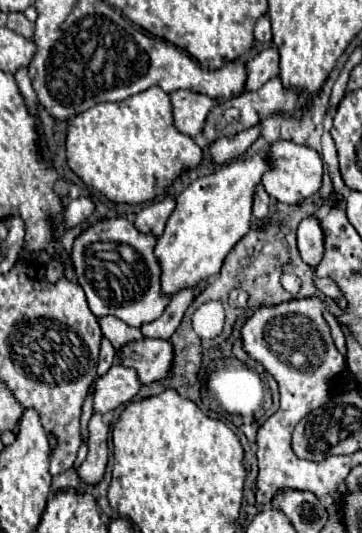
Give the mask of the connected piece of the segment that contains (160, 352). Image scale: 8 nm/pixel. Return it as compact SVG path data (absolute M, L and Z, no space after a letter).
M144 338L126 344L120 350L118 362L122 366L134 368L144 384L152 384L168 376L168 370L172 368L172 358L174 358L174 346L170 340Z

